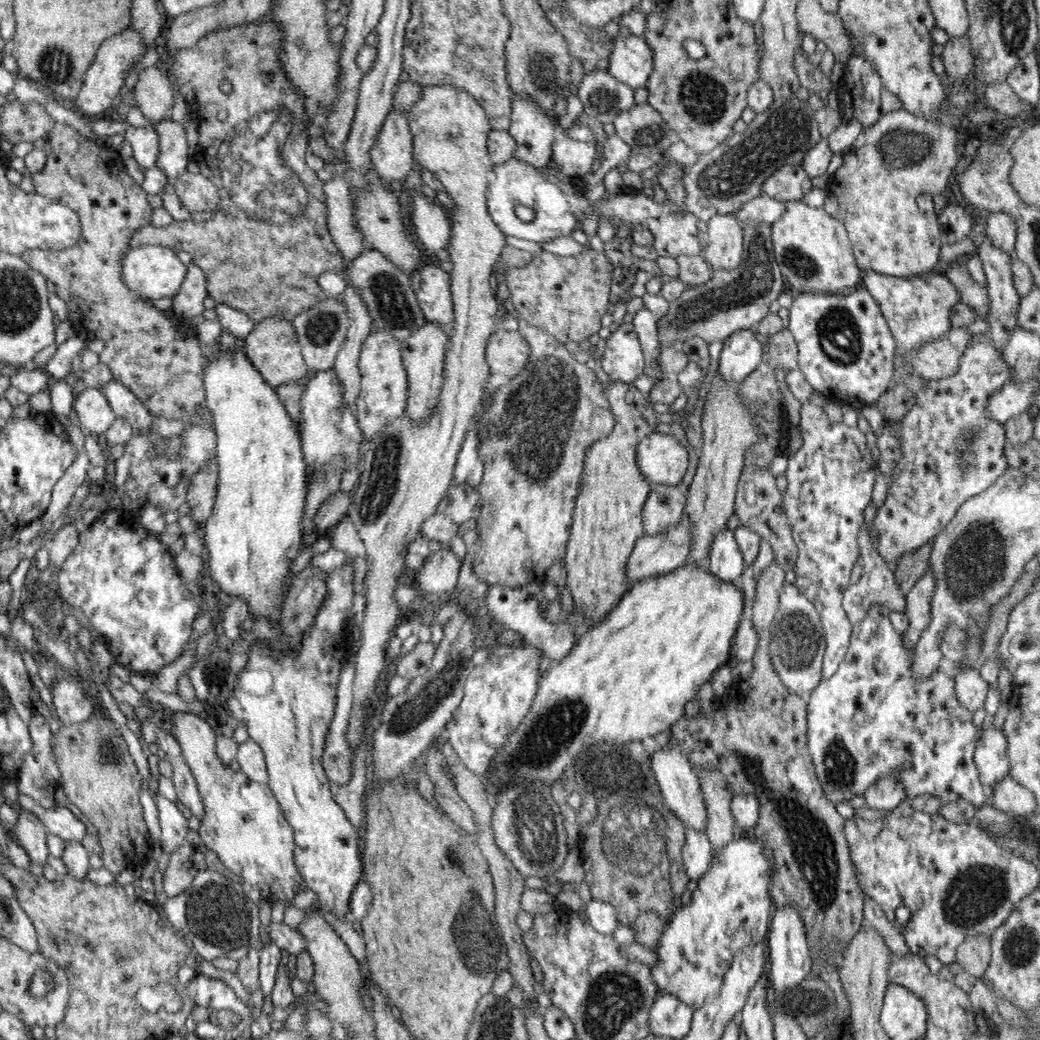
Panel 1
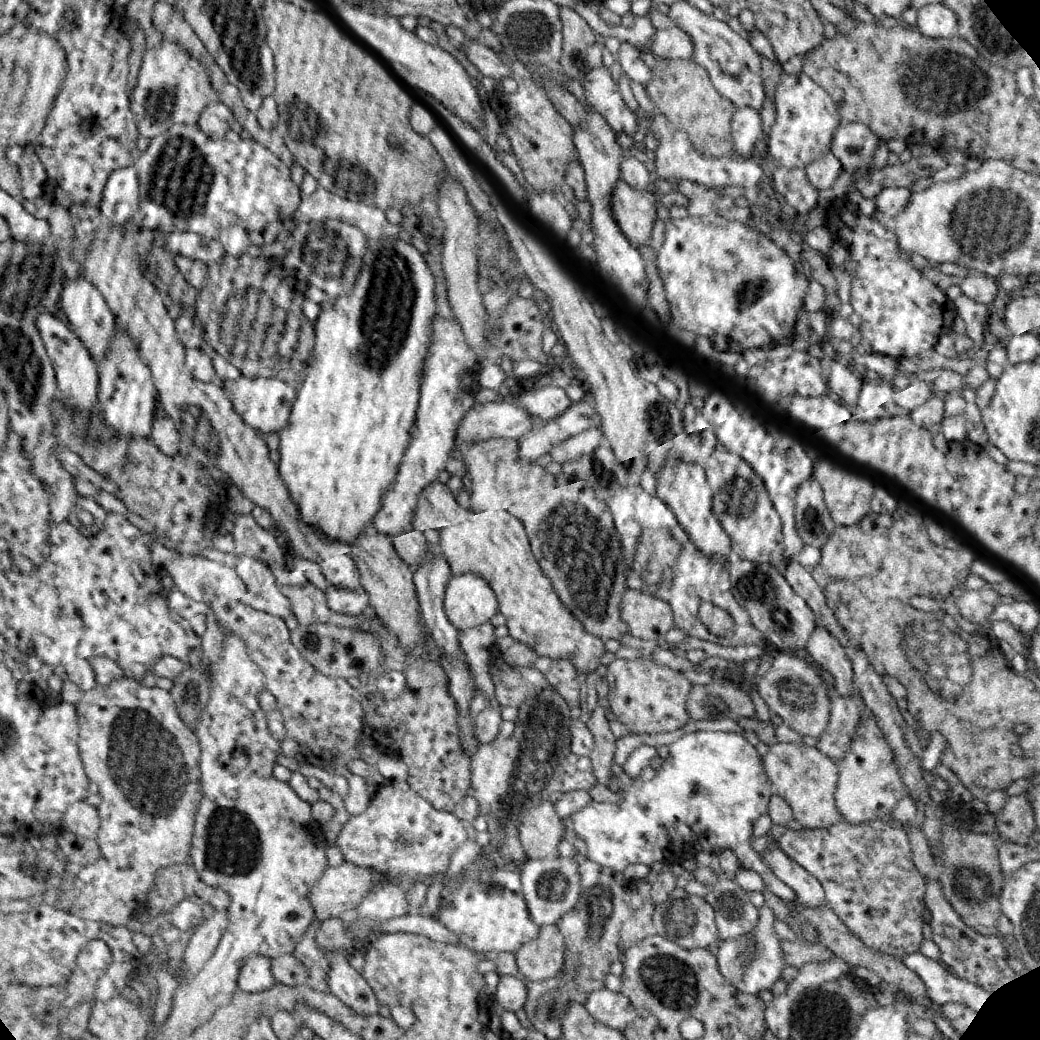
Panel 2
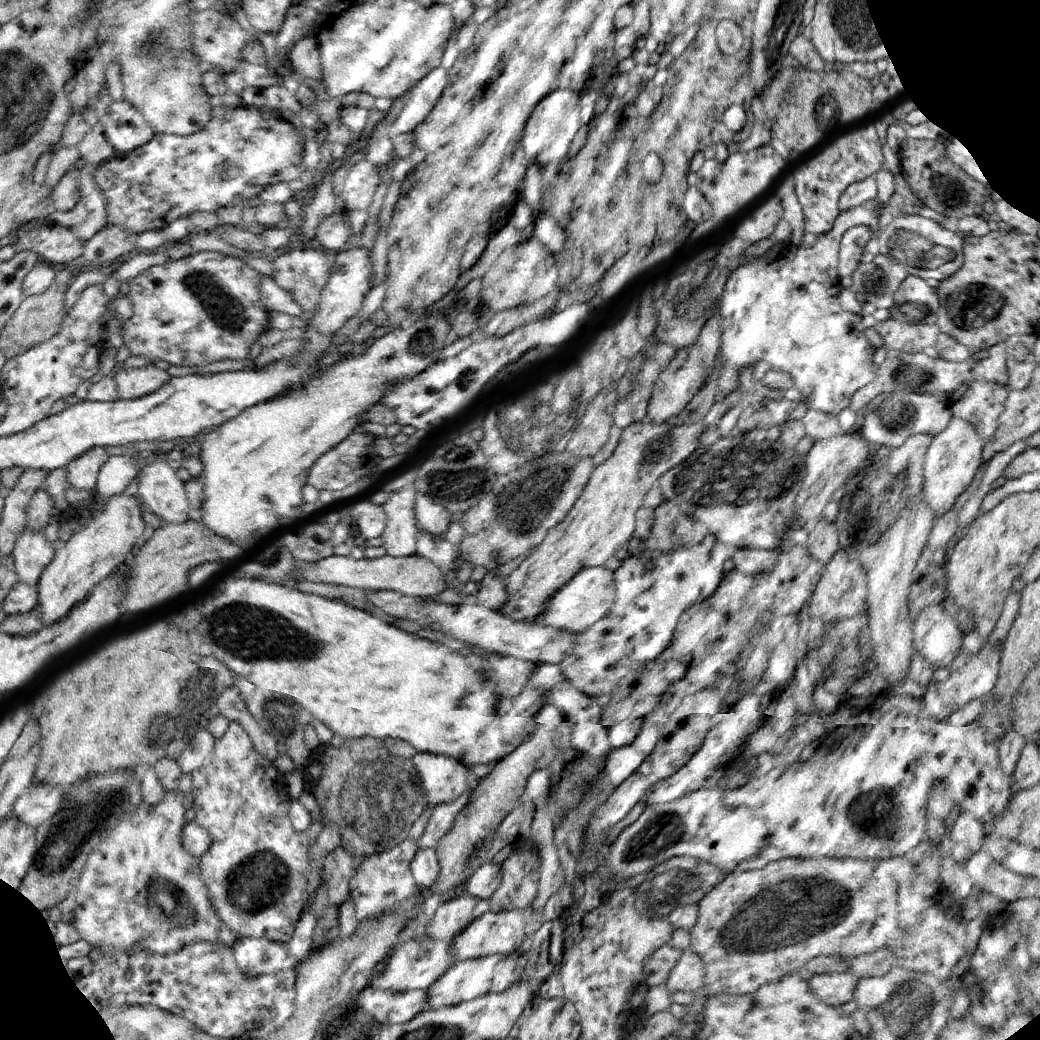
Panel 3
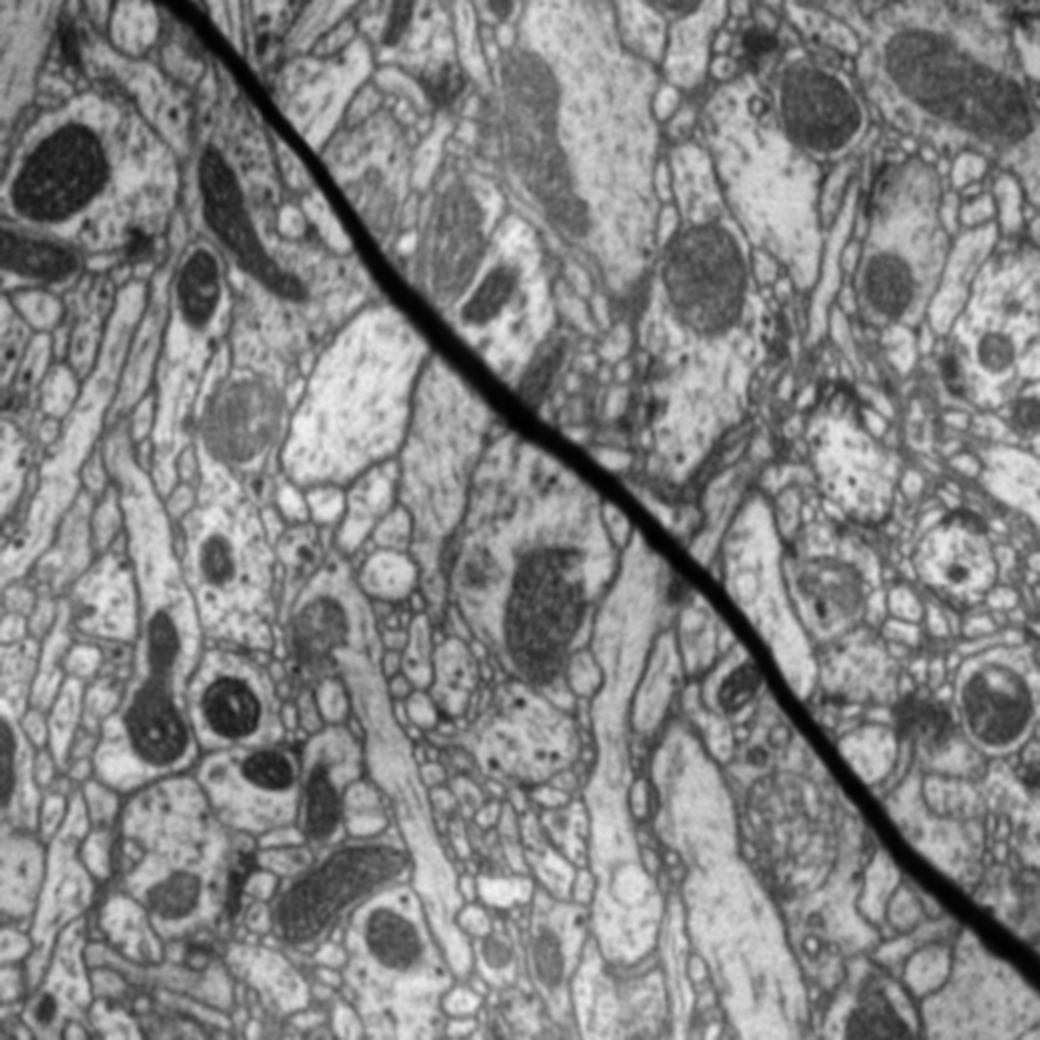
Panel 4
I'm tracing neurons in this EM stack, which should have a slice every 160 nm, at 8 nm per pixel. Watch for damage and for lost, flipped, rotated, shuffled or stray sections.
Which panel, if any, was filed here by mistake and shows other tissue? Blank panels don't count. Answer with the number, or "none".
none

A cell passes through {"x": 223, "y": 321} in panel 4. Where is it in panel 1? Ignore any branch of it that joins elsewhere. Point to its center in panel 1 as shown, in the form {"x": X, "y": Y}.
{"x": 874, "y": 717}

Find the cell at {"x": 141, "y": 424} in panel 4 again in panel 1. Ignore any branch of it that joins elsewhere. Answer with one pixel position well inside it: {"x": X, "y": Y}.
{"x": 918, "y": 603}

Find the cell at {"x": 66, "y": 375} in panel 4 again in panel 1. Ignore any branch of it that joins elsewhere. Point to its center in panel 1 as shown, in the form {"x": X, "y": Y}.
{"x": 972, "y": 690}

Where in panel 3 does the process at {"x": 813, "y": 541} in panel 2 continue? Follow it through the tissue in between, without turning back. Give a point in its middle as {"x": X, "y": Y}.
{"x": 503, "y": 324}

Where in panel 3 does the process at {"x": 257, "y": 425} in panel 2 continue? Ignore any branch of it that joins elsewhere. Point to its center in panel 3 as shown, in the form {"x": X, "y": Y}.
{"x": 442, "y": 779}

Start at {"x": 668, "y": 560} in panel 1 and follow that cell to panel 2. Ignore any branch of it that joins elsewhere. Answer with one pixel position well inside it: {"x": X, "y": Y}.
{"x": 447, "y": 379}

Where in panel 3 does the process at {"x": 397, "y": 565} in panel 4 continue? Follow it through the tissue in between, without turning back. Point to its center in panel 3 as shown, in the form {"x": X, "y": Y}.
{"x": 584, "y": 600}

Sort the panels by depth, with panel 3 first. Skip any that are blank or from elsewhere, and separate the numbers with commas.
3, 2, 1, 4

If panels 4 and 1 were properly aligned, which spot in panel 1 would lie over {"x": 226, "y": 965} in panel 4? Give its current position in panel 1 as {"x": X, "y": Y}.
{"x": 843, "y": 84}

